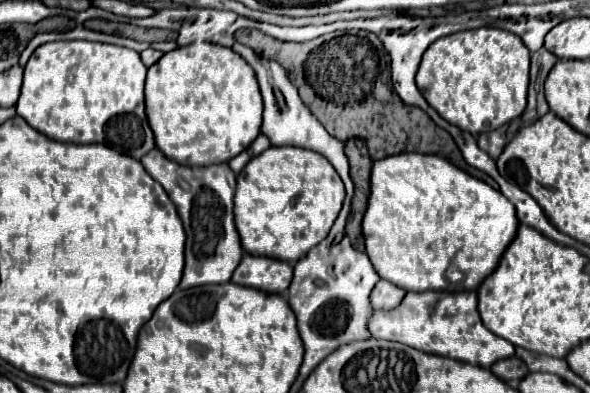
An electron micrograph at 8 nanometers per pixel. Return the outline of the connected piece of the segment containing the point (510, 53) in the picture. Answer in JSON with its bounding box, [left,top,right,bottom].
[415,27,529,135]

